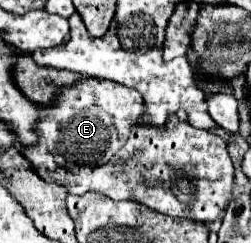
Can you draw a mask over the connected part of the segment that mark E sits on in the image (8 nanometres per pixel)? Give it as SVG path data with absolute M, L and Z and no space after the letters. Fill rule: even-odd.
M85 77L73 87L61 87L59 97L45 107L47 111L41 115L37 127L39 143L21 149L21 153L45 181L57 179L71 195L101 191L115 201L131 199L159 213L201 223L205 221L205 197L217 197L217 211L221 211L233 197L235 169L225 141L205 129L195 129L189 123L179 121L175 115L169 117L163 131L137 127L135 119L143 115L143 99L135 89L115 81ZM171 173L189 173L193 177L197 185L197 199L193 205L179 203L173 193L161 185L171 179ZM141 179L147 179L155 187L145 189L139 185Z

